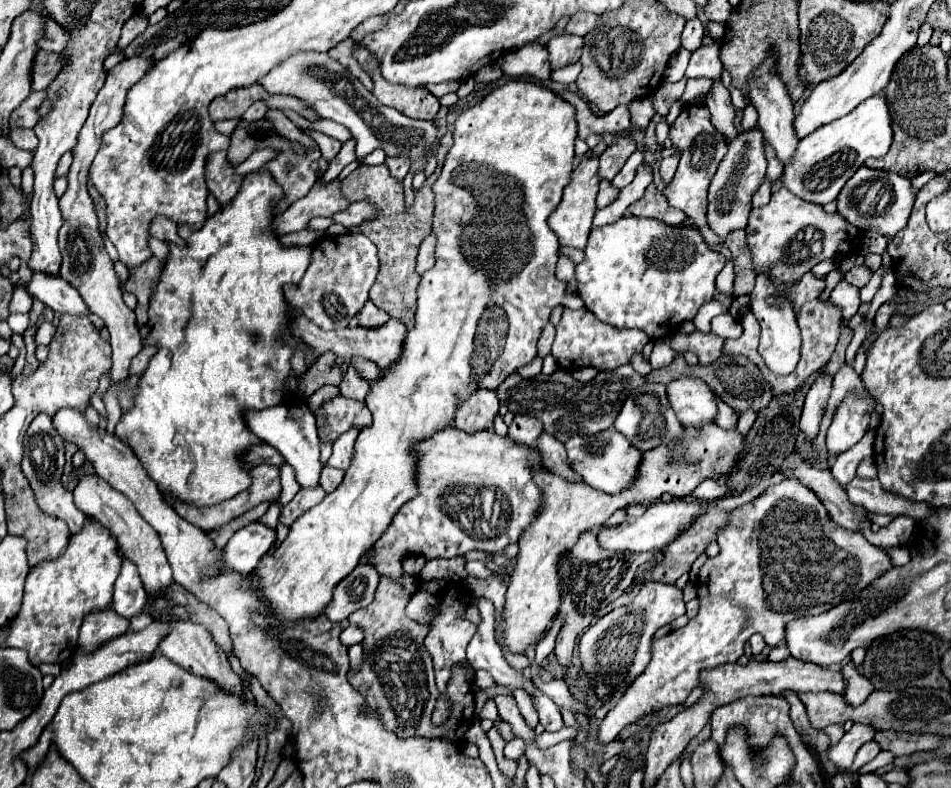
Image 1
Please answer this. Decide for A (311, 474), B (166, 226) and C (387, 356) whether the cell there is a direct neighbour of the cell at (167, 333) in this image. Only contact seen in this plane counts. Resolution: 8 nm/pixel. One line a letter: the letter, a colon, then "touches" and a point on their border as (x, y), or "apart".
A: touches (263, 408)
B: touches (178, 236)
C: touches (299, 338)

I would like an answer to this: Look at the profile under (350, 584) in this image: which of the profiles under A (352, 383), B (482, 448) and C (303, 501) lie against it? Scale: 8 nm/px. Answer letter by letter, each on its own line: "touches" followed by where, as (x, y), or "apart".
A: apart
B: touches (376, 570)
C: apart

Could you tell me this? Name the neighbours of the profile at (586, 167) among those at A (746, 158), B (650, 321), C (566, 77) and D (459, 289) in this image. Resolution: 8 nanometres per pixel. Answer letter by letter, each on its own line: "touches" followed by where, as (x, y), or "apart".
A: apart
B: touches (587, 238)
C: apart
D: touches (557, 206)

